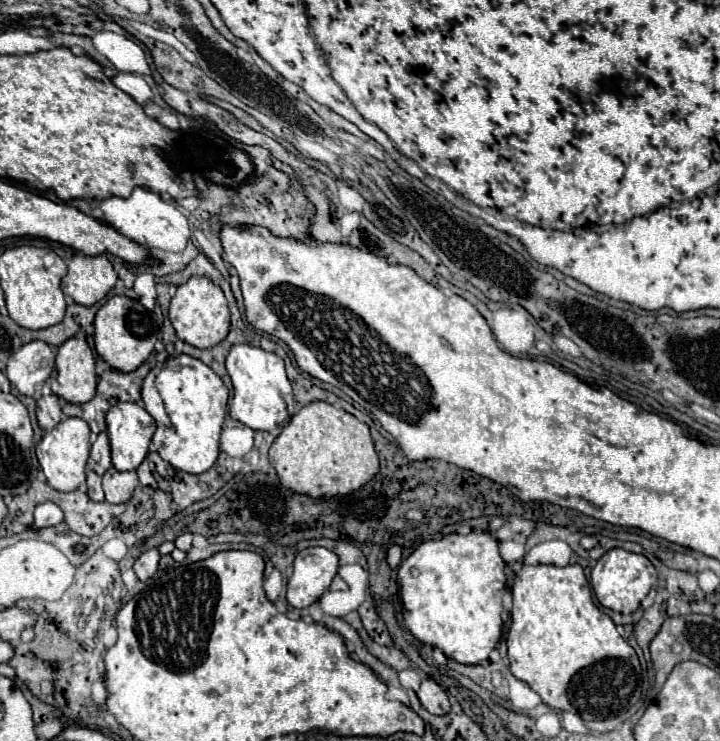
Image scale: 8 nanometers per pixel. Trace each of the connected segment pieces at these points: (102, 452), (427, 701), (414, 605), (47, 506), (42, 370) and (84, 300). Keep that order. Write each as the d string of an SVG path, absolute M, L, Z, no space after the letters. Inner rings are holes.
M102 431L102 433L96 437L96 441L92 443L88 467L94 469L98 475L104 475L104 473L112 467L112 459L110 459L110 443L108 443L106 431Z
M430 677L422 681L418 689L418 699L424 705L424 709L428 709L434 715L446 715L450 711L450 701L448 701L446 691Z
M450 533L440 541L422 543L398 571L398 585L404 603L404 625L406 629L424 645L440 649L446 657L464 663L478 665L488 661L490 653L496 649L502 639L502 597L506 591L504 561L498 553L498 541L490 533L468 533L458 535ZM416 567L420 573L412 577L410 569Z
M46 501L46 503L38 505L36 511L34 511L34 527L36 529L54 527L54 525L58 525L62 521L64 521L62 509L56 503L52 503L52 501Z
M32 341L22 345L10 359L6 375L10 383L28 397L34 397L36 385L44 385L54 369L54 351L44 341Z
M76 253L62 279L62 291L80 305L94 305L108 295L116 279L118 275L106 255L90 257Z

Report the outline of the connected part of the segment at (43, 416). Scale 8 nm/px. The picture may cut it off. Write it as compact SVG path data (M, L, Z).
M56 395L40 397L38 405L36 405L36 417L38 417L38 425L44 431L54 429L54 425L58 425L62 421L62 409L58 405L58 397Z

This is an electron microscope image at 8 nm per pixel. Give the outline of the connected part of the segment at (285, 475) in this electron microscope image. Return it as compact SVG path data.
M324 401L308 403L284 425L270 447L270 459L284 487L314 499L354 493L378 473L378 453L368 425Z

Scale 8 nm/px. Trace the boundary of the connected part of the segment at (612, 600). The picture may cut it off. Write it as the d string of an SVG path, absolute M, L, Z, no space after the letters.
M610 549L608 553L604 553L596 561L592 575L590 575L590 583L592 583L592 589L596 593L596 599L604 607L618 611L618 613L634 613L640 607L642 599L656 585L656 579L658 579L656 569L644 555L630 553L624 549Z

